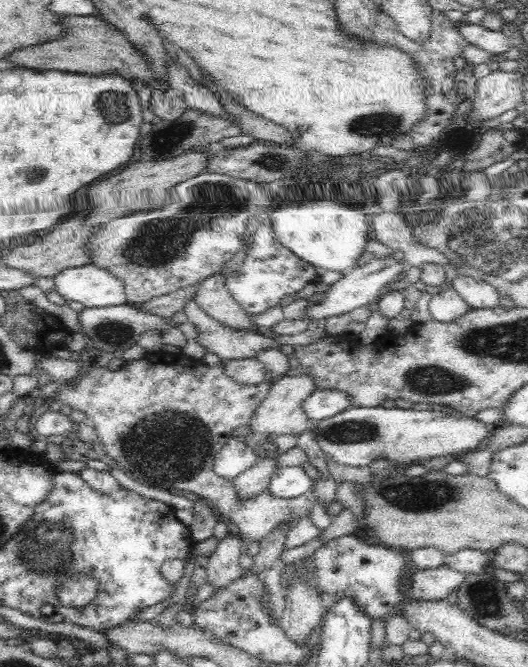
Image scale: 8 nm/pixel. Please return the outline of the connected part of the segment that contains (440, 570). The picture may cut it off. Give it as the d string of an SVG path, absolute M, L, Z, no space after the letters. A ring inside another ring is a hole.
M447 564L428 570L417 570L410 578L408 599L419 601L445 600L448 594L457 590L464 582L462 574Z

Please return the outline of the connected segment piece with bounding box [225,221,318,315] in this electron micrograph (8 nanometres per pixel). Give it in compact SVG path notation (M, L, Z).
M265 221L260 223L257 231L252 234L246 258L227 276L225 283L232 298L240 303L241 309L252 315L276 306L284 296L294 294L306 284L317 280L315 266L284 248L274 236L270 222Z

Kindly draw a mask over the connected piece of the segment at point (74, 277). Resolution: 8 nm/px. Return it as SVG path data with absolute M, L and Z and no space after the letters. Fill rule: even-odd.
M92 263L61 270L53 278L55 290L67 300L88 308L118 306L125 302L123 282Z

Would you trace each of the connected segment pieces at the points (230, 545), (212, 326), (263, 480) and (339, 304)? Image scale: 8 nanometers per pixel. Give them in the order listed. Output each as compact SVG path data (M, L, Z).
M229 532L218 541L215 551L209 556L206 583L209 582L214 590L228 586L234 579L242 576L240 542L236 535Z
M188 299L183 310L184 314L186 314L186 318L188 318L186 322L192 322L195 326L195 330L197 330L198 344L203 346L207 352L218 354L222 361L255 357L261 350L274 346L274 342L270 340L270 337L266 338L265 335L258 336L255 330L244 331L244 329L232 329L212 319L212 317L209 317L206 312L200 309L198 303L194 303L194 299Z
M274 452L268 456L260 456L248 470L242 472L234 480L235 493L237 498L254 498L258 496L262 490L266 490L269 485L272 473L276 470L278 456L281 452Z
M391 255L383 259L372 259L361 267L356 266L354 269L345 272L338 282L330 285L330 289L325 292L324 300L318 304L309 304L308 308L306 308L305 318L322 320L330 318L330 316L340 316L340 314L352 312L354 308L360 308L364 304L368 305L370 301L378 296L385 284L396 280L400 273L406 272L408 269L409 267L403 262L400 255Z

